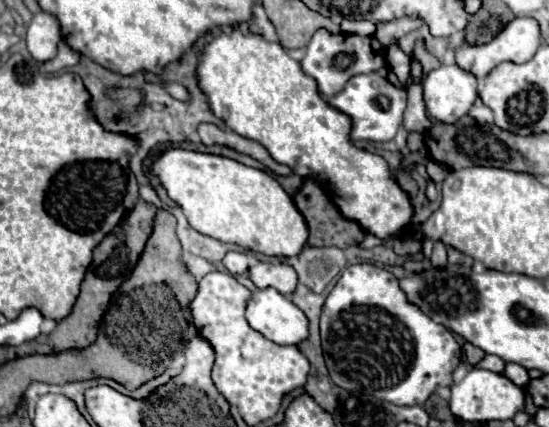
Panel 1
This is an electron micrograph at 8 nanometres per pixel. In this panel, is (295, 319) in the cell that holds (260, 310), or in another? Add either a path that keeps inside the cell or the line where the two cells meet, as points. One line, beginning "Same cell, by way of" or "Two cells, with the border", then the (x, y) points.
Same cell, by way of (265, 304)

